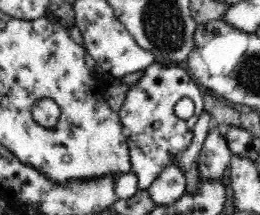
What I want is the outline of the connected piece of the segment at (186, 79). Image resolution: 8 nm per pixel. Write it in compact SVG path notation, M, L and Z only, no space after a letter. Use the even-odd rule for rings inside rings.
M160 60L145 69L142 78L127 92L119 111L122 125L133 136L128 142L128 149L130 168L139 179L138 190L147 191L157 175L170 165L171 156L177 156L189 146L195 122L203 112L204 93L185 69ZM182 97L190 97L194 101L194 113L188 119L180 119L173 110L175 103Z

